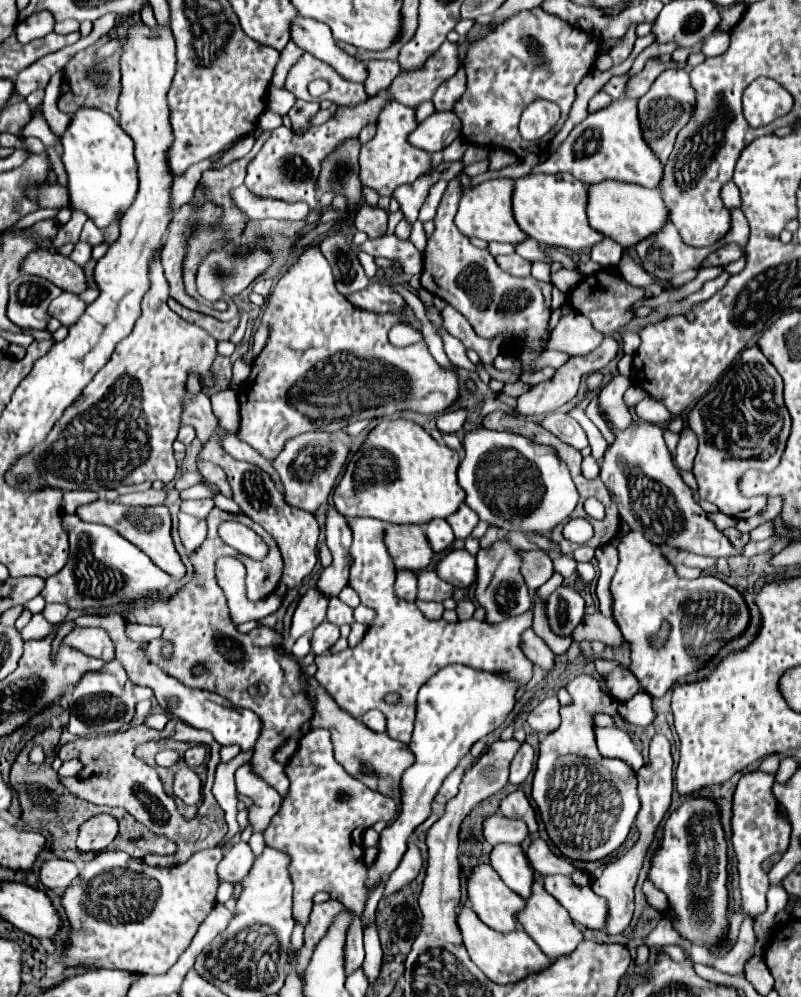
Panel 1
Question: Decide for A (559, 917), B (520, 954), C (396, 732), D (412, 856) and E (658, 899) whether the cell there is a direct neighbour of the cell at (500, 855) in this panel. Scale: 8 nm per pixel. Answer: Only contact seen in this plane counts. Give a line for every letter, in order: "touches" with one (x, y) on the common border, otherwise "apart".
A: touches (531, 888)
B: apart
C: apart
D: apart
E: apart

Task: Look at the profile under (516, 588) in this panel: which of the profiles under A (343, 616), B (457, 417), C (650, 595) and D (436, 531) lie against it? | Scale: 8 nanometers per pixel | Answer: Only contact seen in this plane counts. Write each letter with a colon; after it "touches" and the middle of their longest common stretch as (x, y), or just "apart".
A: apart
B: apart
C: apart
D: apart

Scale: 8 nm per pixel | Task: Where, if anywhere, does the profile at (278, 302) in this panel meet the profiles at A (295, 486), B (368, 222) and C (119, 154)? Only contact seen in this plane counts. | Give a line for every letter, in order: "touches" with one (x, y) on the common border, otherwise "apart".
A: touches (306, 433)
B: apart
C: apart

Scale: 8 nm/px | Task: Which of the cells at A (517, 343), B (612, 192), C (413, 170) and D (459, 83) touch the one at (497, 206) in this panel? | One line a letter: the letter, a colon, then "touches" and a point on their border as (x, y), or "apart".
A: touches (455, 215)
B: apart
C: apart
D: apart

